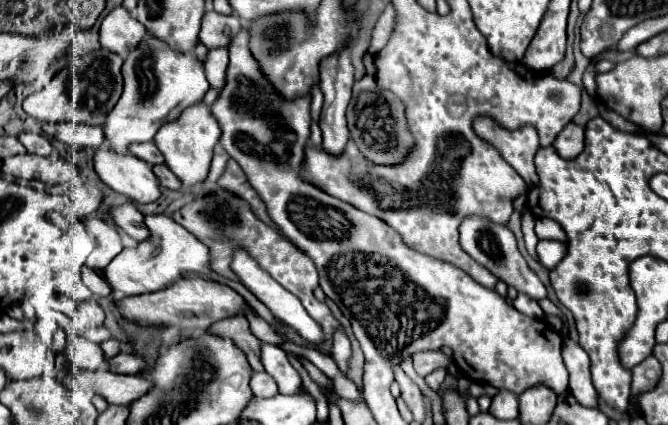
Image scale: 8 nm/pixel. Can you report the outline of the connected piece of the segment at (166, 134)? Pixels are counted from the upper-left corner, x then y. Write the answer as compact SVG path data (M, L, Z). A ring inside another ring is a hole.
M200 100L200 102L196 102L196 106L188 106L188 110L184 110L184 114L180 114L180 118L176 122L168 122L168 124L160 126L160 130L154 136L154 142L156 142L158 150L164 154L166 166L182 180L184 188L188 188L196 196L200 196L200 194L208 192L202 186L202 182L208 176L210 160L212 160L214 146L216 146L220 134L222 134L220 124L210 114L208 104Z

